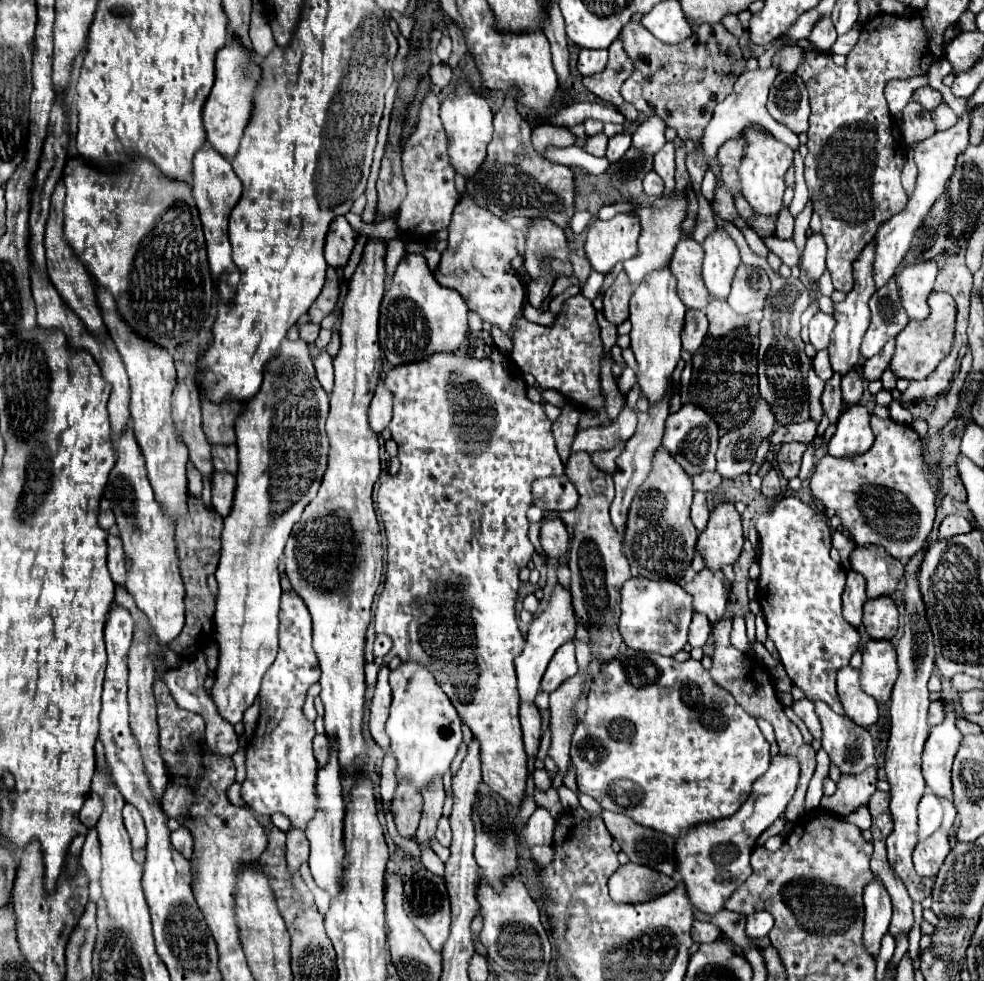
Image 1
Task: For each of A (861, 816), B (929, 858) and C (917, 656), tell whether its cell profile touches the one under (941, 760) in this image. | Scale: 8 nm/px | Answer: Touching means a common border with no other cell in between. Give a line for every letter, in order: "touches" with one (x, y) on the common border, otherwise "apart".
A: apart
B: apart
C: touches (921, 758)

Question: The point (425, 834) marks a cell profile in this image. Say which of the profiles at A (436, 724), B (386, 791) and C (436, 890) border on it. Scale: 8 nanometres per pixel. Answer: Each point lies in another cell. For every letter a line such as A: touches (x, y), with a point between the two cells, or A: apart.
A: touches (431, 784)
B: apart
C: apart

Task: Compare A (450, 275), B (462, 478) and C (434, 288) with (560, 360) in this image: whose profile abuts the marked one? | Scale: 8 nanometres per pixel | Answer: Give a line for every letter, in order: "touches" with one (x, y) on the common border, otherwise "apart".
A: touches (515, 324)
B: touches (516, 365)
C: apart

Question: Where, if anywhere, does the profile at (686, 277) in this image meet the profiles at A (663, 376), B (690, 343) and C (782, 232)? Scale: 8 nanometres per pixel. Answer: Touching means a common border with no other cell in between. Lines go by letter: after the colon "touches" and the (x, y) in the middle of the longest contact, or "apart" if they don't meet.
A: touches (676, 288)
B: touches (696, 309)
C: apart

